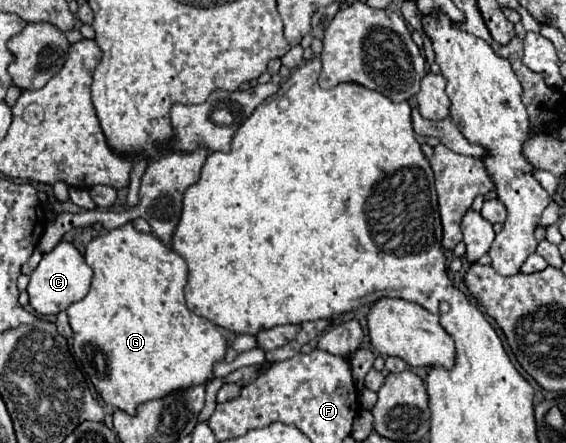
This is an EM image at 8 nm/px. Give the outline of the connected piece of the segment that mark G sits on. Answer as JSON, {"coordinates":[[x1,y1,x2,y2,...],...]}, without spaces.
{"coordinates":[[126,223,96,237,86,247,84,259,94,271,90,291,66,311,74,331,74,353,92,385,108,405,128,415,136,415,136,409,142,403,212,381,212,369,216,363,224,361,228,343,220,327,186,307,184,285,188,281,188,267,178,253,166,247,152,233,140,233,132,227,132,223]]}

